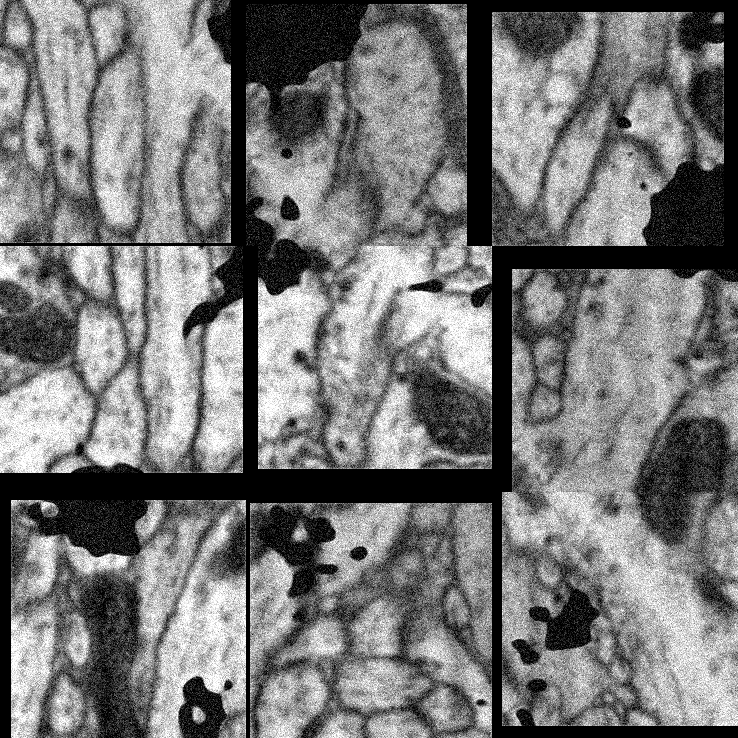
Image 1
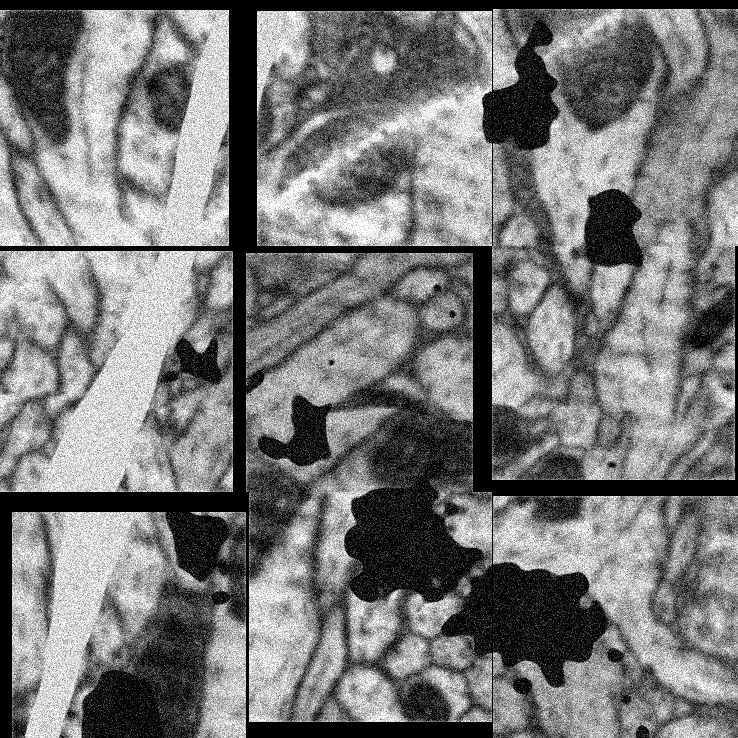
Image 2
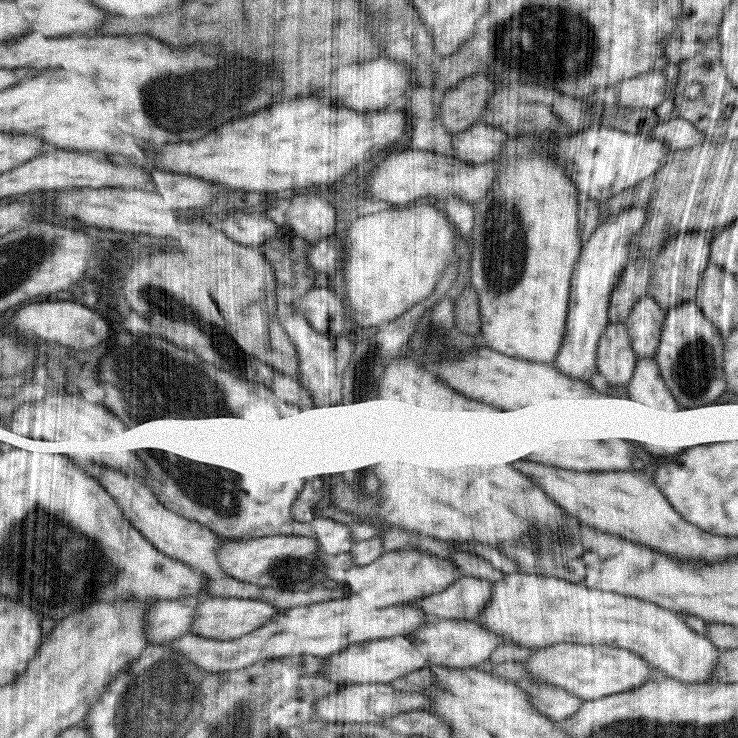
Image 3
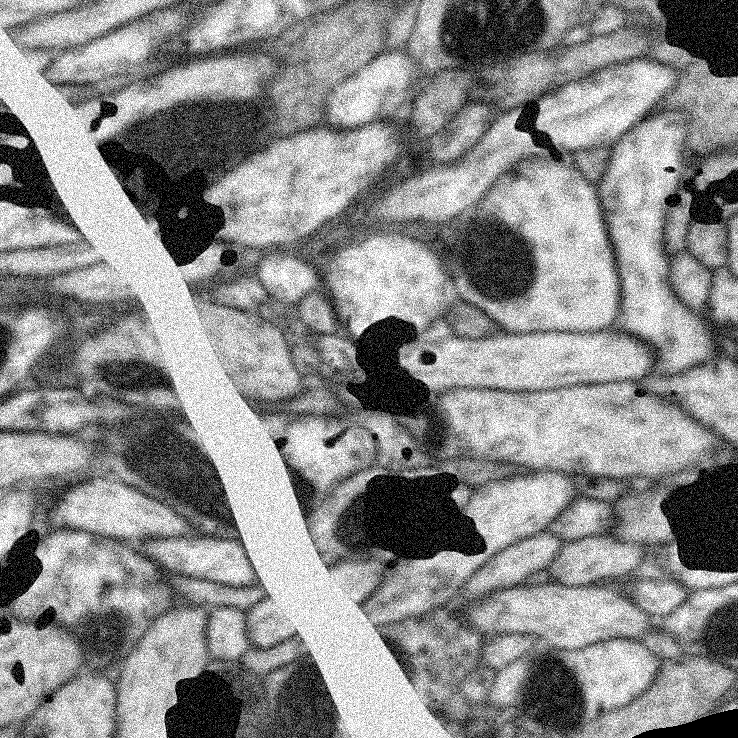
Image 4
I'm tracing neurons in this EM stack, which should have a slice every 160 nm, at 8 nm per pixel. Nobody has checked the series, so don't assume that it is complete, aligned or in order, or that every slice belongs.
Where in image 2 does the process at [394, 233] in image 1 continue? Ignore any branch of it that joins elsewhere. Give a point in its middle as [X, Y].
[413, 287]

